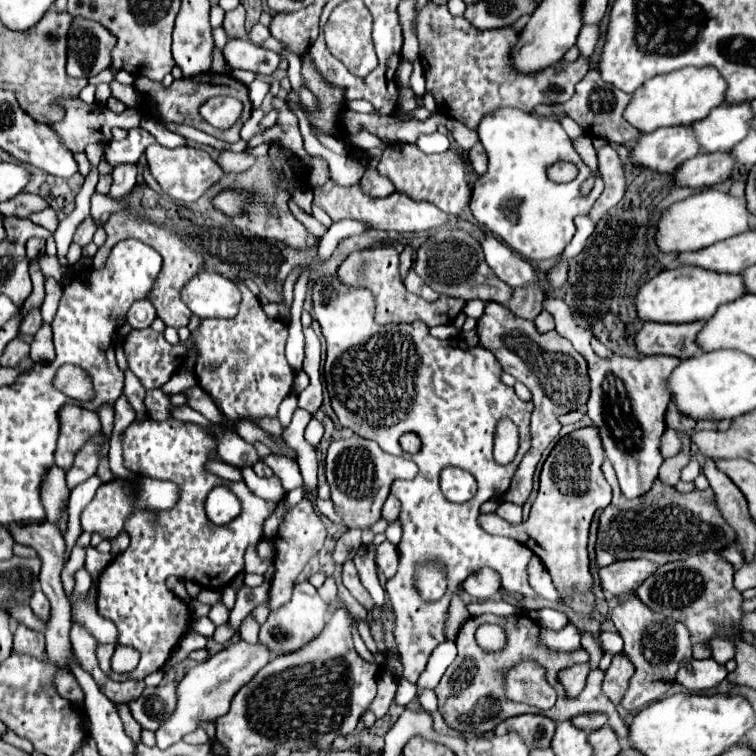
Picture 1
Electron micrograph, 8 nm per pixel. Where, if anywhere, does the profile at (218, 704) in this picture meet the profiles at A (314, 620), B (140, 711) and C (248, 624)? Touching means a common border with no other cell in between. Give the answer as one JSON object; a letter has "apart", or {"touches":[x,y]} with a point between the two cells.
{"A":{"touches":[266,647]},"B":{"touches":[174,708]},"C":{"touches":[248,642]}}

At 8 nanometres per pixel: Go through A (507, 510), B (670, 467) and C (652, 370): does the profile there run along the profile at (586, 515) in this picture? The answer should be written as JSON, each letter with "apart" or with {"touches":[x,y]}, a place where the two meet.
{"A":{"touches":[506,519]},"B":"apart","C":{"touches":[601,441]}}

